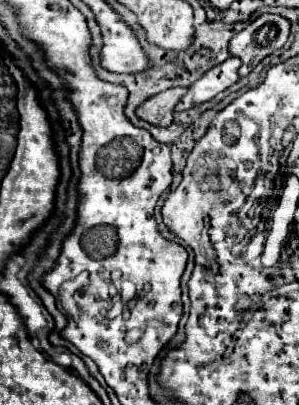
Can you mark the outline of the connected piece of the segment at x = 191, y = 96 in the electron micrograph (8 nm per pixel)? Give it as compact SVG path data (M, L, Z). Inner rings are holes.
M228 57L224 63L208 69L196 83L192 83L186 91L186 95L178 101L174 111L184 111L194 105L200 105L204 101L210 101L214 95L222 93L230 85L238 81L238 67L242 65L240 59Z

